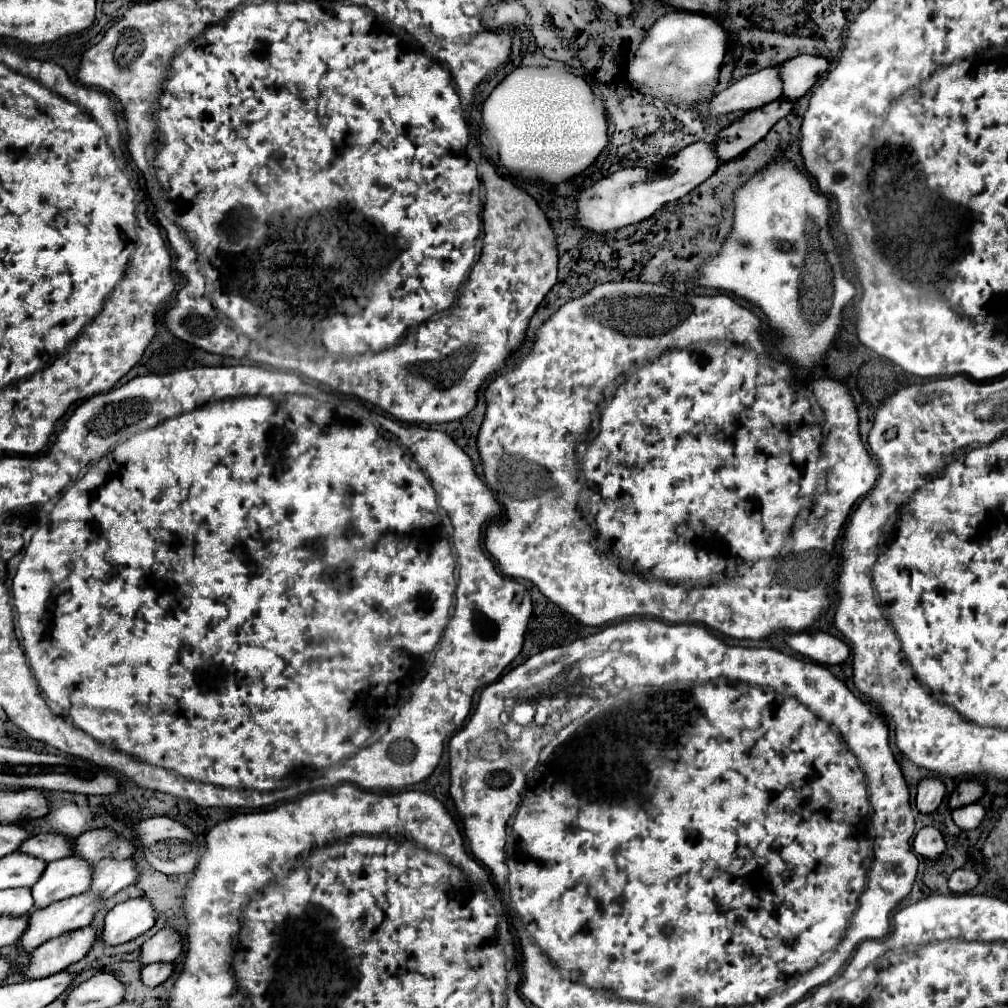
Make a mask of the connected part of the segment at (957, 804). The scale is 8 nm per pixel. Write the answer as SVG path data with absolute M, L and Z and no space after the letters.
M964 780L964 782L960 782L960 786L952 792L948 806L950 806L950 810L962 808L962 806L966 806L966 804L976 802L982 794L984 794L984 788L982 788L980 782L976 782L976 780Z

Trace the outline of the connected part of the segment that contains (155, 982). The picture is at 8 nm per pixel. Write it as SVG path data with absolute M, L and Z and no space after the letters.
M148 964L140 972L140 980L148 988L160 986L172 974L172 964Z

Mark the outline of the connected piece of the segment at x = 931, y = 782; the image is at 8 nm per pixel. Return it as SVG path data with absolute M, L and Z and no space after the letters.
M924 778L924 780L920 780L918 794L916 794L918 810L922 814L934 812L940 806L944 794L946 794L946 788L944 788L944 784L938 778Z

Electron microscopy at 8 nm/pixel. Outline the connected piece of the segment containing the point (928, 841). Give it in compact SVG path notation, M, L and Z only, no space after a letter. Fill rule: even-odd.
M926 826L922 828L916 838L914 838L914 852L928 858L928 860L938 860L940 854L946 850L946 842L944 842L944 836L932 828L932 826Z

